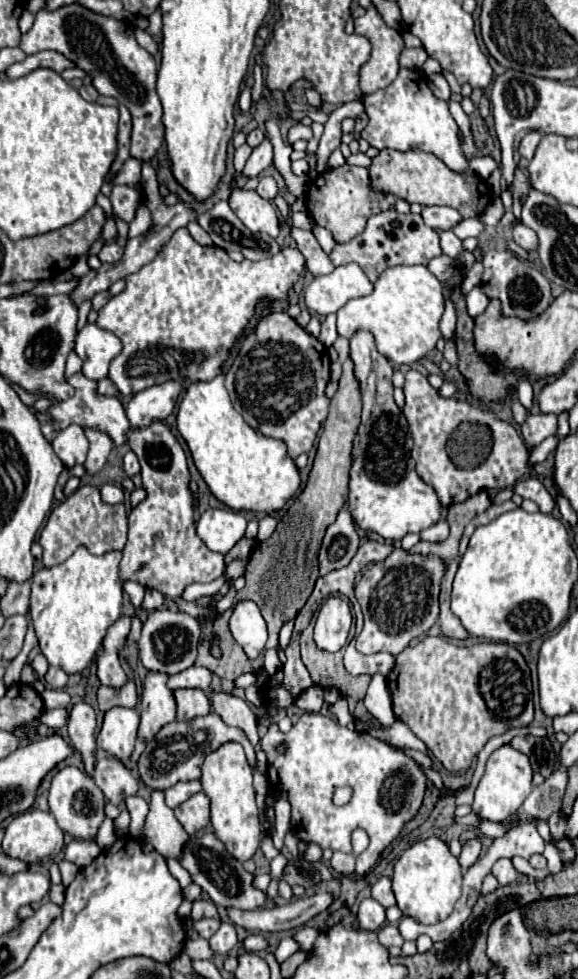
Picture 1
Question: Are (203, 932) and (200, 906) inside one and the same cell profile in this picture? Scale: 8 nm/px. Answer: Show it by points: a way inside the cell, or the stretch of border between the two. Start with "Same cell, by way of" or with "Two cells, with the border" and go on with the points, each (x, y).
Two cells, with the border (190, 919), (220, 919)

